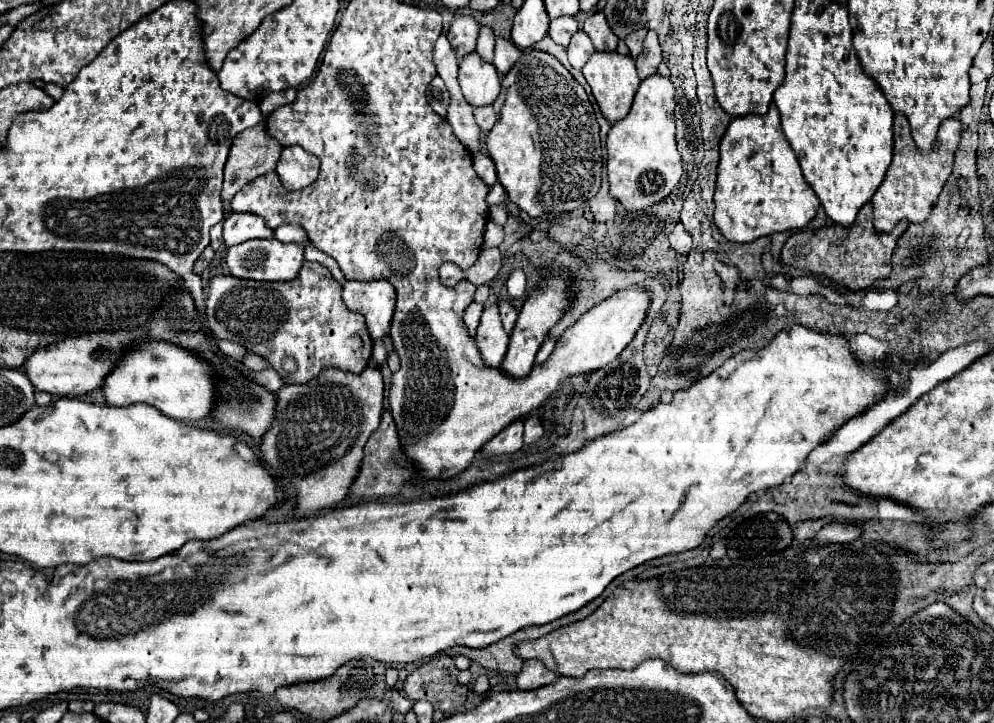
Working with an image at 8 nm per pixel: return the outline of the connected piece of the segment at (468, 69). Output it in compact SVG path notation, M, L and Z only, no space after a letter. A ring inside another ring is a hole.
M476 52L460 60L458 82L466 102L474 108L494 104L500 92L500 78L496 68L488 62L480 62L480 58L476 58Z

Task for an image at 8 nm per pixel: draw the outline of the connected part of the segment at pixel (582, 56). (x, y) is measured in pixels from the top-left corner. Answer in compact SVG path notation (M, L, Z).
M578 30L578 32L572 36L570 46L568 46L568 60L570 60L572 68L578 68L578 70L580 70L580 68L590 60L590 56L592 56L594 52L596 52L596 50L594 50L594 46L592 46L590 36L588 36L586 32Z

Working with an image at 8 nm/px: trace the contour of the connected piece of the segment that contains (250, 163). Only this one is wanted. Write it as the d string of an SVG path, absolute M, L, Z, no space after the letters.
M262 120L260 124L248 128L244 132L240 132L234 138L230 154L228 154L226 168L224 168L224 190L222 190L222 200L224 202L230 202L234 198L234 194L240 192L254 178L276 170L276 164L278 164L278 158L280 158L280 152L282 152L282 144L278 140L274 140L272 136L268 136L264 122L266 120Z

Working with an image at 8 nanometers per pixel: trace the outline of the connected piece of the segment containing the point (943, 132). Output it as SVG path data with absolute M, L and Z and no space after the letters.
M902 112L894 114L893 137L894 149L893 158L886 178L882 180L880 188L872 196L872 206L874 206L874 228L878 232L890 232L900 218L908 218L910 222L924 222L928 218L928 212L932 212L932 206L938 200L938 194L946 182L946 178L952 172L954 164L954 152L960 142L960 132L962 124L958 116L948 118L946 122L940 124L940 140L938 148L934 146L928 152L918 150L910 136L910 124Z

